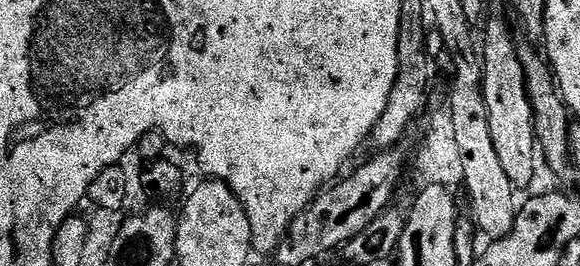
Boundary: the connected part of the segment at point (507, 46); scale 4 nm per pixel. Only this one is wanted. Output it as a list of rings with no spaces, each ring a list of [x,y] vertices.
[[[495,17],[486,22],[485,41],[481,43],[481,60],[483,62],[483,94],[485,107],[489,111],[489,135],[493,135],[493,147],[497,147],[497,159],[501,159],[501,167],[505,167],[505,175],[509,175],[511,184],[516,187],[527,185],[535,177],[535,153],[537,157],[537,138],[535,136],[535,112],[531,109],[531,100],[527,94],[525,71],[519,58],[520,46],[515,45],[515,37],[511,29]]]

